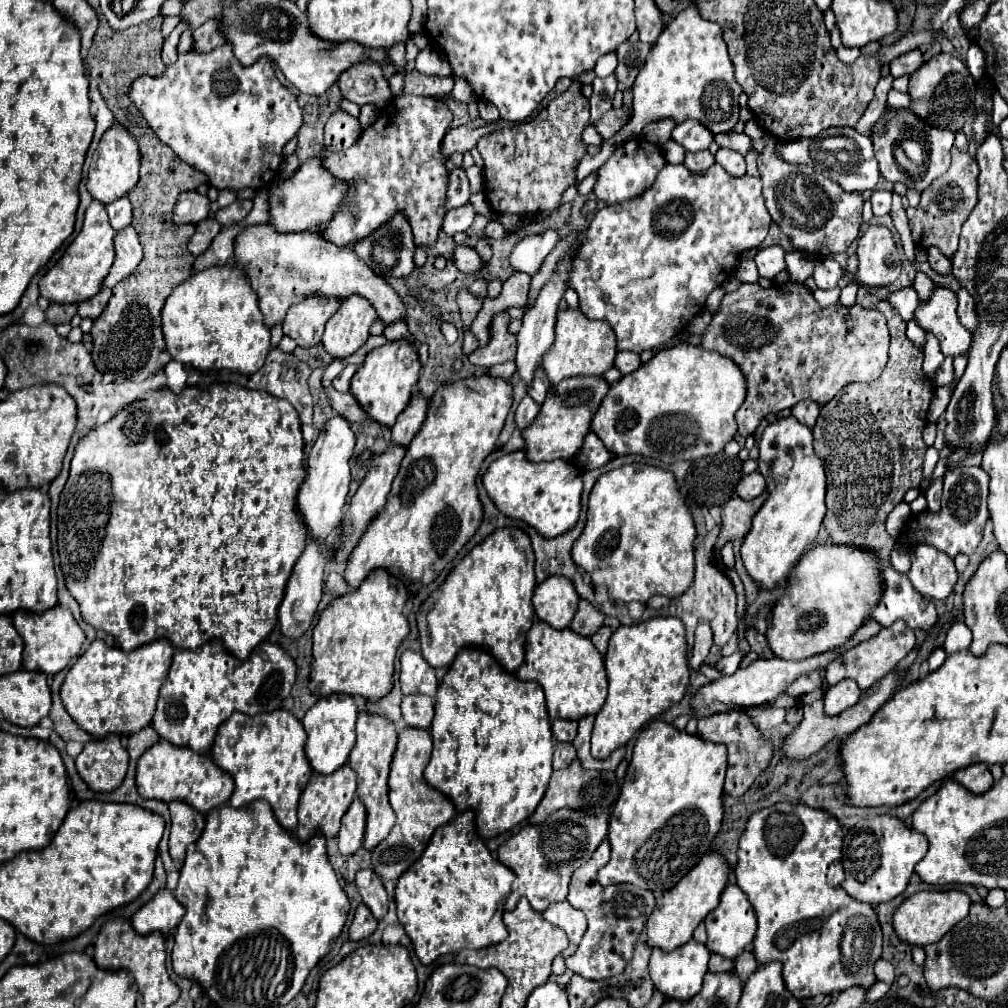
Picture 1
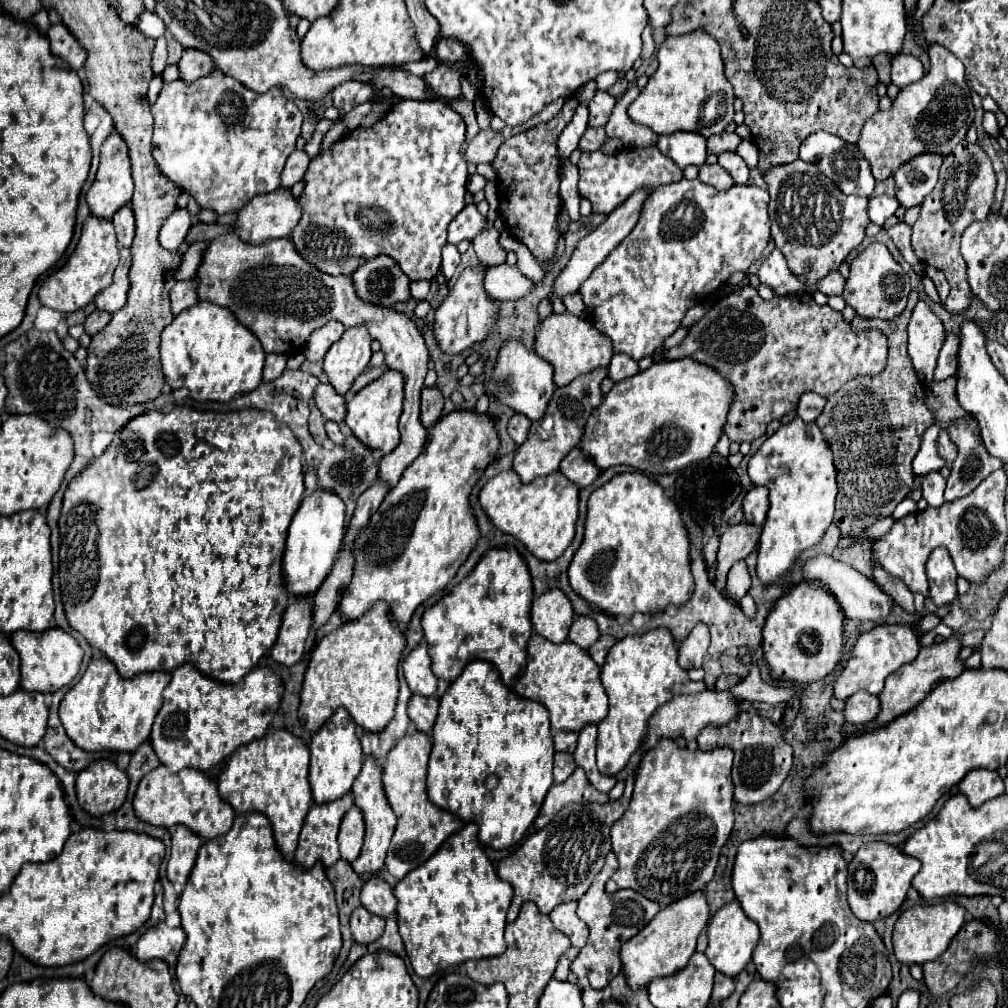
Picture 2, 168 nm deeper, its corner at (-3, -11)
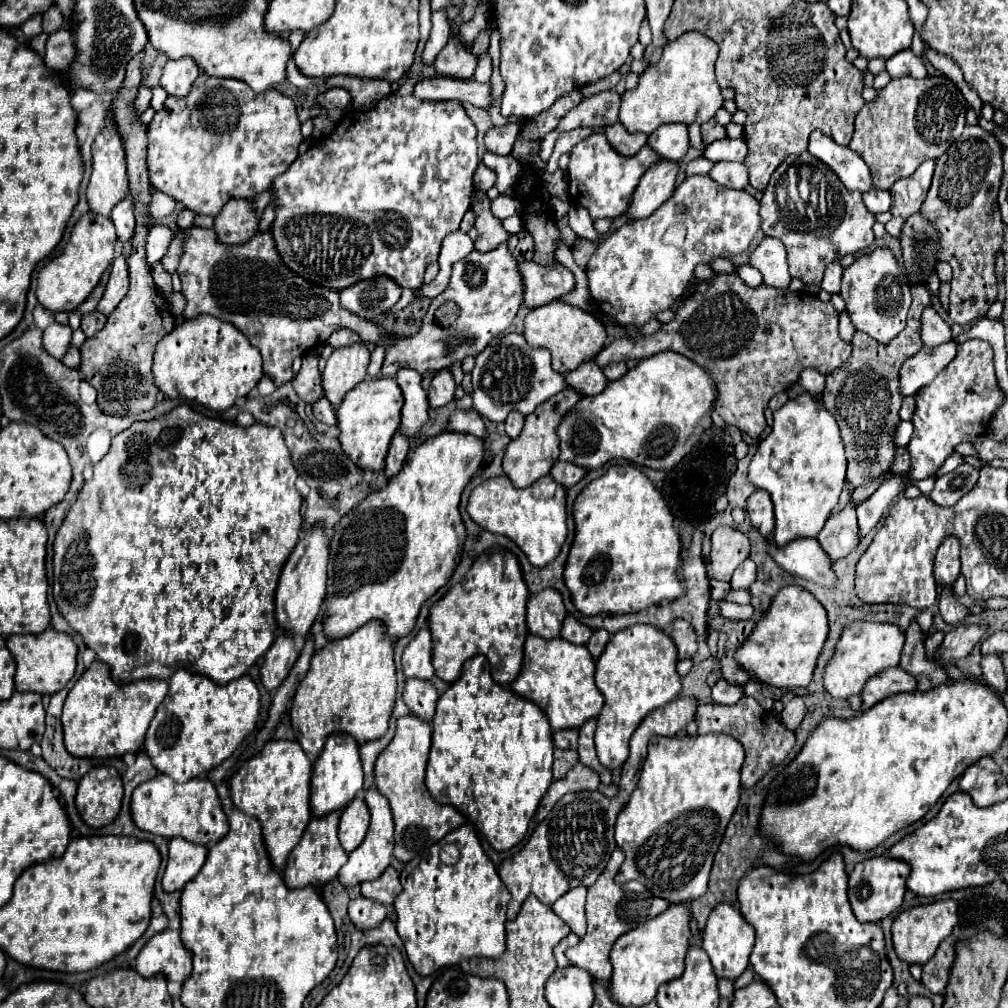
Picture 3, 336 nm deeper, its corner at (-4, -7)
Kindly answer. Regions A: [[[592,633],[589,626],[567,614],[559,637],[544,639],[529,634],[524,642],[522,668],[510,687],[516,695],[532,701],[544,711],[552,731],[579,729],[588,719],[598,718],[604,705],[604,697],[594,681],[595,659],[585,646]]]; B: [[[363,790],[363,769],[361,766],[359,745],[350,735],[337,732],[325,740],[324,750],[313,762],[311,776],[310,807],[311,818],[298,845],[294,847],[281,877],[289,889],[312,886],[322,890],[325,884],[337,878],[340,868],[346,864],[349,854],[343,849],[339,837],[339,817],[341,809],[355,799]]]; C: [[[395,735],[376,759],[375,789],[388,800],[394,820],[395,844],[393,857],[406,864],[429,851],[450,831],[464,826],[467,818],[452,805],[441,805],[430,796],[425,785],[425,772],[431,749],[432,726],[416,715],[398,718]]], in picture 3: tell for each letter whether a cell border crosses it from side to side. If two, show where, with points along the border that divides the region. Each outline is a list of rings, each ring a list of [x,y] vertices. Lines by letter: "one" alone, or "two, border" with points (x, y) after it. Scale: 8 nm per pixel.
A: two, border (559, 637), (572, 642), (584, 645)
B: two, border (340, 811), (334, 810), (319, 817), (313, 817)
C: one

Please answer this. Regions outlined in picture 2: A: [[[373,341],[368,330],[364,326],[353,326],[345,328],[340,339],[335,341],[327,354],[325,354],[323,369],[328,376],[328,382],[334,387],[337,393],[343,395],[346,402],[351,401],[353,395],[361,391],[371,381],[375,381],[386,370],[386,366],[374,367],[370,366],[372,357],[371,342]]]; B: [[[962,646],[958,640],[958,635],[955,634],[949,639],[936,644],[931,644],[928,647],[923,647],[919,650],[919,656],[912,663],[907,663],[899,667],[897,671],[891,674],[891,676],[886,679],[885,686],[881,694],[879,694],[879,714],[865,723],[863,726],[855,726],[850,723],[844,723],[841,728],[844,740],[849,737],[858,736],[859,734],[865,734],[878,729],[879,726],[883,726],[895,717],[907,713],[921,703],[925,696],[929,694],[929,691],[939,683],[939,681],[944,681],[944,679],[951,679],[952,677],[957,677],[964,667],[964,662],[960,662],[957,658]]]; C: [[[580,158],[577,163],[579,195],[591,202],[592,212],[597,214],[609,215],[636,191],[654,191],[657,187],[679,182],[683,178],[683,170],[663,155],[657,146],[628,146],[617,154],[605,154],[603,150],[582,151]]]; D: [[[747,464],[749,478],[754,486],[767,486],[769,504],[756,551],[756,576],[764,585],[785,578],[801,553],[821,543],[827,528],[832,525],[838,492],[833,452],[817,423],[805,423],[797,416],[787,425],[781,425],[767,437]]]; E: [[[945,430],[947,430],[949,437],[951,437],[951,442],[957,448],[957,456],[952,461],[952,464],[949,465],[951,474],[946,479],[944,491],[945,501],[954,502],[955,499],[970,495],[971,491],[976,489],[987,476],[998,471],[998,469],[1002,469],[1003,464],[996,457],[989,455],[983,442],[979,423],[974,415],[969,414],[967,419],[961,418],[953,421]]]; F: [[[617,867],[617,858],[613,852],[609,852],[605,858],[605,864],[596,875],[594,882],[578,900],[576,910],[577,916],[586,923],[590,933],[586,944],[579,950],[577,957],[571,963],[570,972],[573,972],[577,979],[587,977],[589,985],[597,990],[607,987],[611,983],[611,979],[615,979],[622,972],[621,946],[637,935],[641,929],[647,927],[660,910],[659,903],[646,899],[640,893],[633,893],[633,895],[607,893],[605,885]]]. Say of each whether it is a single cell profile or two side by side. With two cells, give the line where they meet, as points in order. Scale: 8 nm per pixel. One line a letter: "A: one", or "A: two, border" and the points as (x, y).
A: two, border (369, 366), (353, 380), (344, 396)
B: one
C: one
D: one
E: one
F: one

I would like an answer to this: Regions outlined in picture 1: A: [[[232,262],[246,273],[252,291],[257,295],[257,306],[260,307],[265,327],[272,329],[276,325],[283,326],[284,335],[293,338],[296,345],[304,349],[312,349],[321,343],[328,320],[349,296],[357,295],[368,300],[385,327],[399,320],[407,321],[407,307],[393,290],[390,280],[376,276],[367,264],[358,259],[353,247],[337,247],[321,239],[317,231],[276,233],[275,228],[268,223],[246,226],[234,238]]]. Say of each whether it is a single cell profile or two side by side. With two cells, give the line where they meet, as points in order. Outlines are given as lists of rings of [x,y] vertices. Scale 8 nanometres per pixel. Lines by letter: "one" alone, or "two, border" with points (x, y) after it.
A: two, border (341, 301), (326, 298), (322, 294), (313, 295), (293, 305), (286, 312), (282, 324)

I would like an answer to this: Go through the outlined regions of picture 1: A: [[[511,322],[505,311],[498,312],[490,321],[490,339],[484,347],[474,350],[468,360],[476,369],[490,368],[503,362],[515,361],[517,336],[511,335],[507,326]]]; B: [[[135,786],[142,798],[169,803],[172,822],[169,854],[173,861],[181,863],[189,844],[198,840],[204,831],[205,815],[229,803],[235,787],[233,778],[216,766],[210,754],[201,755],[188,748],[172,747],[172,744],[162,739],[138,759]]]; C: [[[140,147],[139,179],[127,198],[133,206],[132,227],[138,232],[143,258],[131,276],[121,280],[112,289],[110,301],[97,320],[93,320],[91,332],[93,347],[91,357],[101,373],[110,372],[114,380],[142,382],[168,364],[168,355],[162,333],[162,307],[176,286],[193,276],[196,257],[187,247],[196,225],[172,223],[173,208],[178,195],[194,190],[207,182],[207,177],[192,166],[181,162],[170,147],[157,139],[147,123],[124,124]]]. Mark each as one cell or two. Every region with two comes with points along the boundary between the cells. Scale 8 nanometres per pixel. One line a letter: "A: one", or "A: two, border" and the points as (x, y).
A: one
B: two, border (169, 803), (173, 801), (184, 802), (204, 815)
C: one

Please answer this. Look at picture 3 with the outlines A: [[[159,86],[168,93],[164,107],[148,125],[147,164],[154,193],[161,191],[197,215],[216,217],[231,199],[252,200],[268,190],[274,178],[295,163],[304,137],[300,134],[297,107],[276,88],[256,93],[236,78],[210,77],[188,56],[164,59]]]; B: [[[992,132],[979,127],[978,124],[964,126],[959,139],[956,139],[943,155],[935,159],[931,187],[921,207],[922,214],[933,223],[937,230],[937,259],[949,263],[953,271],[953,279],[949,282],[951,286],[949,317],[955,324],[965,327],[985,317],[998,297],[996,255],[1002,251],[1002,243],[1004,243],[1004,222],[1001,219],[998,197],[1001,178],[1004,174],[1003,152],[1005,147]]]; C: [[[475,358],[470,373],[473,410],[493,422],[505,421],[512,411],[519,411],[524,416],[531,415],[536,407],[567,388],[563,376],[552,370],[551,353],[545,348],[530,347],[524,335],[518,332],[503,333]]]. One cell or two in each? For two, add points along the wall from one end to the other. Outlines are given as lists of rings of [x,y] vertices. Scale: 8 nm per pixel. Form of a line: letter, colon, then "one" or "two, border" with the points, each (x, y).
A: two, border (201, 72), (185, 95), (181, 97), (168, 96)
B: one
C: one

